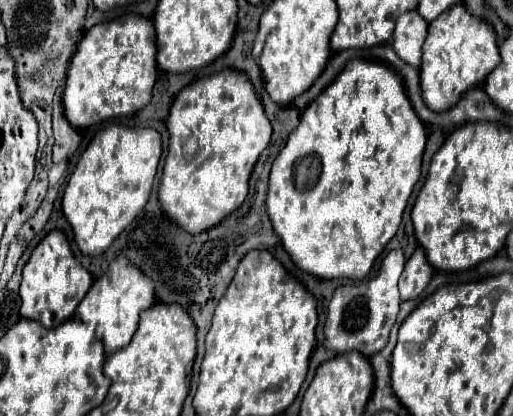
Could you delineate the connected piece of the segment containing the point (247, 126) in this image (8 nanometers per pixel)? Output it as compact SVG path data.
M226 68L210 78L188 84L172 102L170 116L166 120L170 132L168 156L164 162L164 174L160 178L158 200L166 216L186 232L204 232L230 216L248 194L248 180L260 152L268 146L272 136L272 124L264 114L260 100L244 72Z

